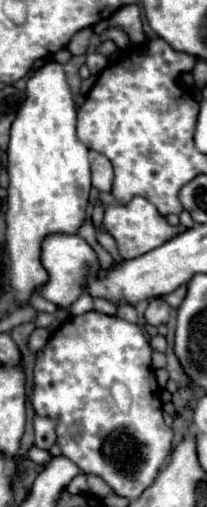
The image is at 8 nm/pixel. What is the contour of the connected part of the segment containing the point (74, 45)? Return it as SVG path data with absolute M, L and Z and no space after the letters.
M83 28L83 30L79 30L79 32L69 40L69 44L67 44L69 52L75 54L75 56L77 56L77 54L85 54L85 52L87 52L87 44L89 44L91 34L93 34L91 28Z

